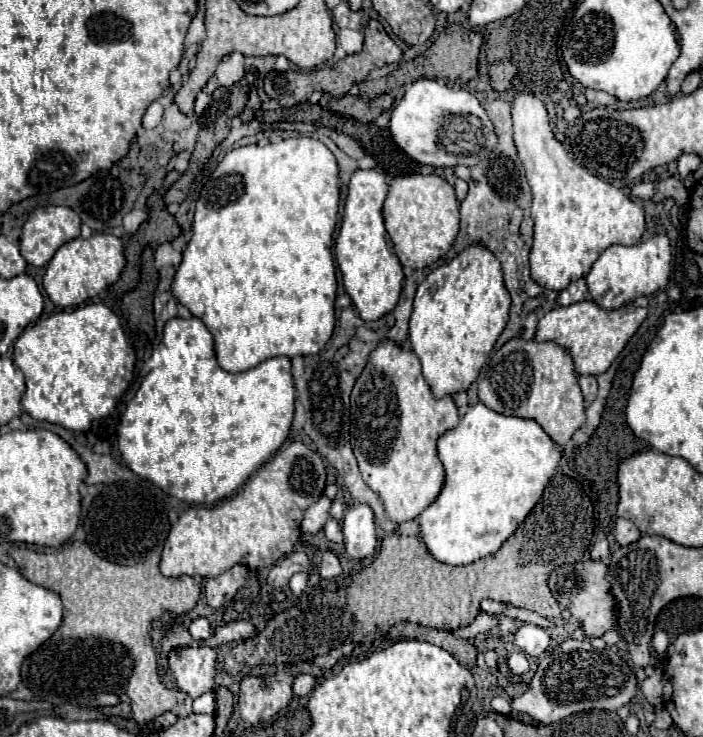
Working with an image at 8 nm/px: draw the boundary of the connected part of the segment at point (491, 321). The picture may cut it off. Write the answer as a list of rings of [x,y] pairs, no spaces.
[[[473,243],[471,247],[463,249],[453,261],[429,273],[425,281],[417,287],[413,315],[409,319],[409,341],[411,349],[423,365],[423,377],[437,399],[445,395],[455,395],[457,391],[467,391],[469,385],[477,379],[489,351],[507,325],[509,305],[511,297],[505,287],[501,263],[483,243]]]

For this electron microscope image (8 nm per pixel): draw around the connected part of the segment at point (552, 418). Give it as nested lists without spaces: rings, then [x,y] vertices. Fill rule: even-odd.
[[[519,337],[507,341],[489,359],[477,395],[483,405],[501,415],[537,421],[557,447],[563,447],[585,423],[585,407],[573,361],[567,351],[555,343],[537,343]]]

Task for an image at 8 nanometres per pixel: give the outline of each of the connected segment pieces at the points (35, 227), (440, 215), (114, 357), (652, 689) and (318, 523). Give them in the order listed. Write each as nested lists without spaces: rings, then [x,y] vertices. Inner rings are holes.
[[[39,207],[23,225],[19,241],[21,255],[27,263],[43,267],[55,255],[55,251],[79,237],[79,215],[69,207]]]
[[[415,173],[397,176],[389,185],[383,219],[401,265],[423,269],[449,251],[459,231],[459,205],[453,187],[439,175]]]
[[[87,303],[87,305],[77,307],[77,309],[73,309],[73,311],[59,311],[59,313],[51,315],[49,319],[41,319],[41,321],[29,325],[29,327],[19,335],[19,339],[17,339],[13,345],[13,362],[23,371],[23,375],[25,375],[25,385],[27,385],[27,389],[25,389],[25,393],[23,393],[23,397],[21,397],[21,407],[23,407],[33,419],[37,419],[37,421],[49,421],[49,423],[61,425],[61,427],[65,427],[65,429],[71,431],[89,431],[93,421],[95,421],[95,419],[101,419],[101,417],[107,417],[107,415],[115,409],[115,405],[120,402],[128,390],[131,380],[135,376],[136,355],[127,337],[125,337],[123,329],[121,329],[119,317],[117,317],[109,307],[105,307],[103,303]]]
[[[653,674],[640,683],[640,691],[646,700],[652,705],[662,702],[663,690],[661,688],[661,679],[658,674]]]
[[[323,495],[317,503],[313,503],[305,511],[301,522],[301,530],[303,532],[318,532],[321,530],[325,519],[327,519],[327,515],[329,515],[329,507],[331,507],[331,501]]]

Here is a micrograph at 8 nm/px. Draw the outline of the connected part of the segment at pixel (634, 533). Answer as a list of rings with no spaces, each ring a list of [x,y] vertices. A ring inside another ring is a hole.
[[[629,519],[615,521],[615,539],[619,545],[629,545],[629,543],[637,541],[639,537],[641,537],[639,529],[633,525],[633,521],[629,521]]]

